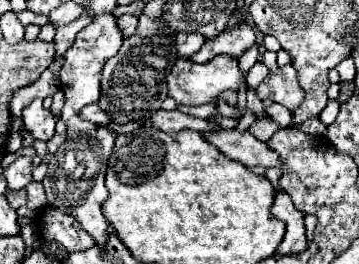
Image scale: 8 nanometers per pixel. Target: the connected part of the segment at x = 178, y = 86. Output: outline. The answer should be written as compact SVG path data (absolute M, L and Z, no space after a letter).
M218 55L208 63L194 63L190 59L178 59L168 75L168 95L176 99L180 105L204 105L204 103L218 103L224 91L238 93L238 83L246 81L248 73L244 73L238 65L238 59L230 55Z

